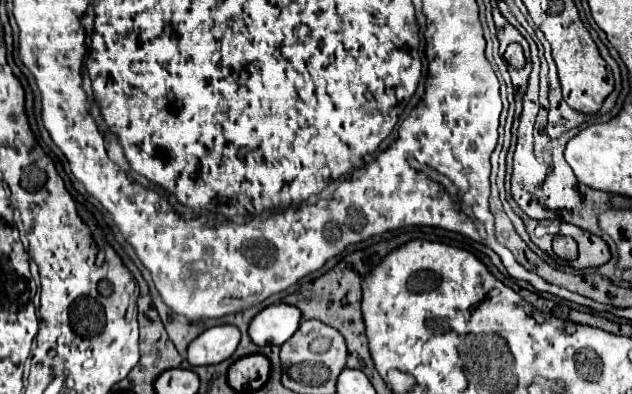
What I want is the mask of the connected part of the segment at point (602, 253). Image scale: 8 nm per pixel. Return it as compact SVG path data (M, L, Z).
M581 229L581 253L575 263L575 269L601 267L607 261L609 261L609 245L599 235Z

